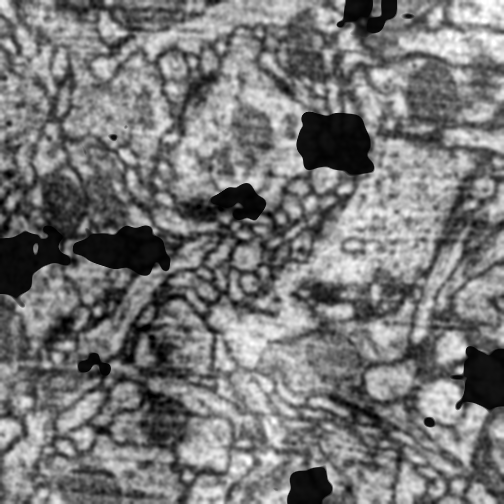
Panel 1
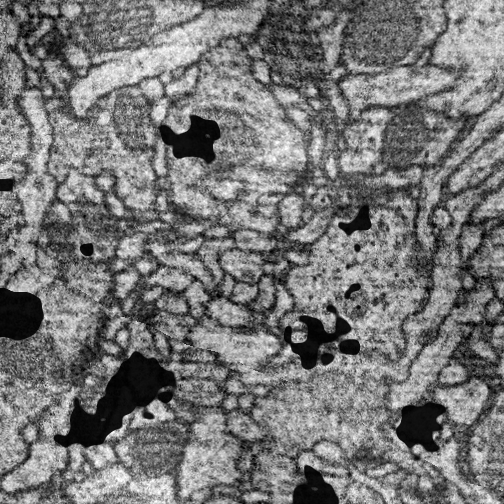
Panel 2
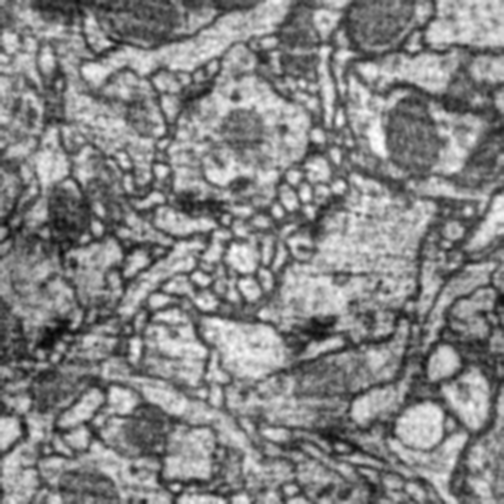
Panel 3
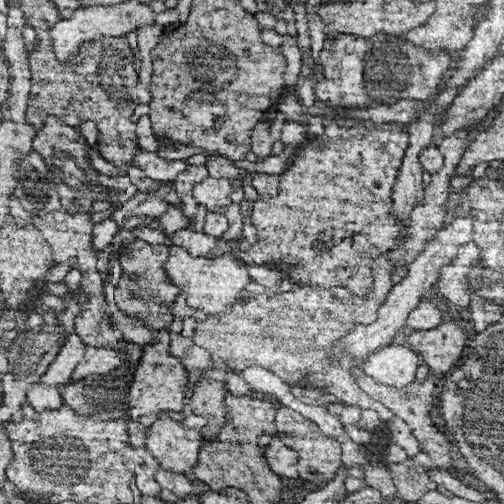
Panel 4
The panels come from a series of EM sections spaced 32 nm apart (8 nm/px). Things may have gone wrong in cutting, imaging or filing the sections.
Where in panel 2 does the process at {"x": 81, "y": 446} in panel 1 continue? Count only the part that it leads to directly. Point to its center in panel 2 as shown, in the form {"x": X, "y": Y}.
{"x": 100, "y": 455}

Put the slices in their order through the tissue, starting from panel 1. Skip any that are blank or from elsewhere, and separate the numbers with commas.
1, 3, 4, 2

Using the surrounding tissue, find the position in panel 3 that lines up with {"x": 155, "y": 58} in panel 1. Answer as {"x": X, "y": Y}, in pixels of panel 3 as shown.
{"x": 147, "y": 73}

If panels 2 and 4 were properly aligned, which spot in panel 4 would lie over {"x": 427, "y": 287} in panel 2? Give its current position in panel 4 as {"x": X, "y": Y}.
{"x": 403, "y": 226}

